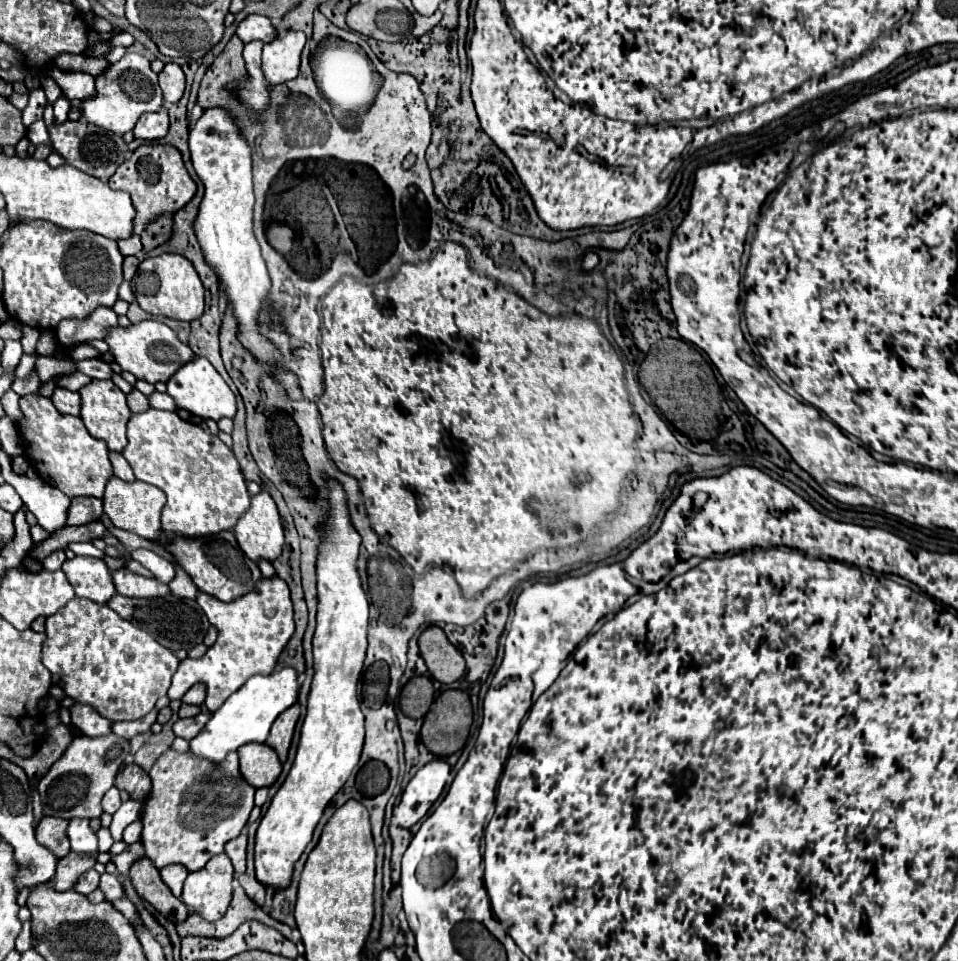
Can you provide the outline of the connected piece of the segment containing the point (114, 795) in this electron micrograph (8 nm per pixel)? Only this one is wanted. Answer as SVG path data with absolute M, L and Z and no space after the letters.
M112 786L102 798L102 810L108 814L114 814L120 808L120 804L122 804L120 802L120 790L116 786Z

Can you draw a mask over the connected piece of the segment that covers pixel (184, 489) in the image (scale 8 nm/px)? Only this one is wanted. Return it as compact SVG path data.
M150 408L142 414L134 414L128 422L128 446L122 454L132 466L138 480L158 486L166 494L166 506L162 510L162 532L168 540L176 536L198 538L206 534L218 534L222 530L232 530L238 518L250 506L246 480L232 450L226 448L226 444L220 438L210 436L200 426L180 420L176 412Z

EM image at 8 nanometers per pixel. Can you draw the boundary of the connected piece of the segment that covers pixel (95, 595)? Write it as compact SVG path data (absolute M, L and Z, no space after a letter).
M76 556L62 564L64 574L68 576L76 596L88 598L96 604L106 604L114 594L114 582L104 560L90 556Z

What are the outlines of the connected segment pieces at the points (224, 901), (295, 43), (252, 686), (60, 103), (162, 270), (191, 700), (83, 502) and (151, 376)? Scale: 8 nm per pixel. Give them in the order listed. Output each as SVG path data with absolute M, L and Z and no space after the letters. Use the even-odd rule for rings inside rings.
M226 854L210 858L208 864L188 874L182 888L182 902L190 912L200 914L206 920L218 920L226 914L232 900L234 868Z
M290 30L284 38L276 38L274 42L264 46L262 70L272 86L286 84L298 76L300 54L304 44L306 44L304 32Z
M282 668L272 674L254 674L240 690L236 690L208 720L200 734L190 740L190 750L212 762L220 762L228 752L238 750L248 742L264 742L272 722L280 712L290 708L298 700L298 674L292 668Z
M60 96L54 104L54 122L66 122L68 120L68 110L70 110L70 100L66 96Z
M162 254L156 258L146 258L132 278L132 290L136 302L148 314L168 316L186 322L192 322L204 314L204 286L198 278L198 272L194 270L192 262L188 262L178 254Z
M198 682L198 684L194 684L186 694L184 694L184 698L182 698L182 702L186 702L186 704L202 704L204 702L204 698L206 698L206 684L202 684L202 682Z
M82 496L82 498L72 498L70 504L70 514L68 514L68 526L82 526L88 522L94 522L102 516L102 500Z
M144 320L140 324L132 324L128 328L110 328L110 336L106 338L110 352L114 354L116 362L122 366L122 370L132 372L138 380L146 380L150 384L156 382L168 382L170 376L182 368L186 362L194 360L194 352L188 344L180 342L178 336L174 336L174 330L168 328L162 322L156 320Z

